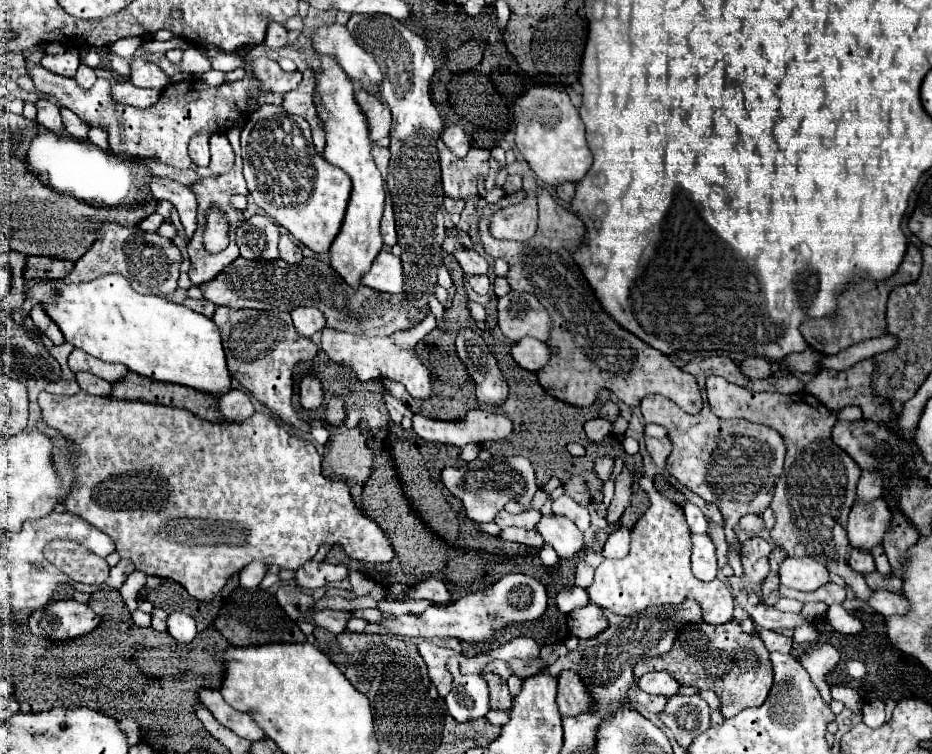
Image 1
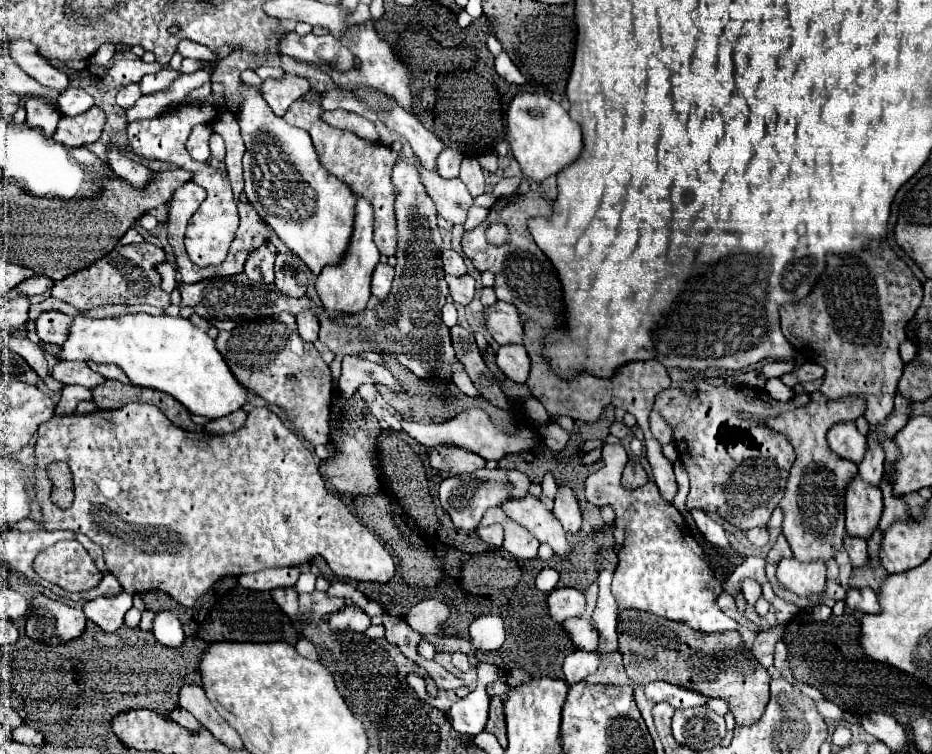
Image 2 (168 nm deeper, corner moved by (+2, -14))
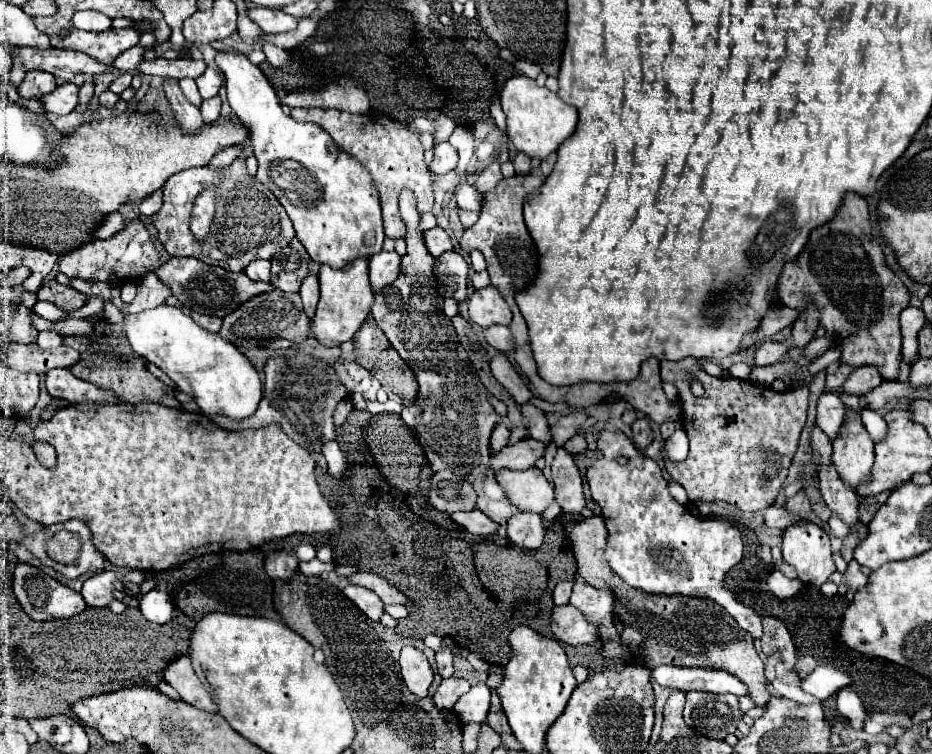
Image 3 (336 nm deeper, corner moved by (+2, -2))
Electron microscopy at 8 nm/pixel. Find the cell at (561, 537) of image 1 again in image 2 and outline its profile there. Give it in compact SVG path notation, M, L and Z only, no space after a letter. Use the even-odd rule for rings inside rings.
M526 493L524 499L508 499L502 509L510 519L526 527L538 541L550 543L556 555L566 557L570 553L570 541L560 521L552 515L552 511L544 507L538 497Z

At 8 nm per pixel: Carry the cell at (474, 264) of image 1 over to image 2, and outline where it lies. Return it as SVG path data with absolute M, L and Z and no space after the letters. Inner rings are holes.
M454 249L442 251L442 267L448 275L464 275L468 271L464 257L460 253L456 253Z

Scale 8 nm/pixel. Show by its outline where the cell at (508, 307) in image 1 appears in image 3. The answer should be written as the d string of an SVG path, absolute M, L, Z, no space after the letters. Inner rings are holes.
M492 285L474 291L470 297L470 319L480 327L492 327L492 325L510 325L512 311L506 305L500 291Z

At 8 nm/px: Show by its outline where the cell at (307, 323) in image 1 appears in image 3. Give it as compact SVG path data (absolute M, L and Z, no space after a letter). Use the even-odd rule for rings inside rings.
M308 275L302 281L302 287L300 287L300 297L302 297L302 303L304 303L304 313L308 315L308 319L314 319L314 315L316 315L318 295L320 295L320 291L318 291L318 277Z

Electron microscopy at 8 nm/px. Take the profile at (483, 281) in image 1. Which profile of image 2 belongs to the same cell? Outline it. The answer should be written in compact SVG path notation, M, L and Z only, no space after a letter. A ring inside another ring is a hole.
M446 275L446 283L448 283L450 297L454 299L454 303L468 305L472 301L474 291L476 291L476 281L472 275L460 275L460 277Z

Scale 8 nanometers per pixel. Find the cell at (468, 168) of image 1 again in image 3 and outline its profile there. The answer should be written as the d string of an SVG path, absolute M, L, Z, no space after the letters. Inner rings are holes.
M441 115L438 119L436 119L434 124L436 127L434 137L436 137L436 141L438 141L438 143L440 143L440 141L448 140L457 126L454 125L454 121L450 121L450 119L448 119L445 115Z

